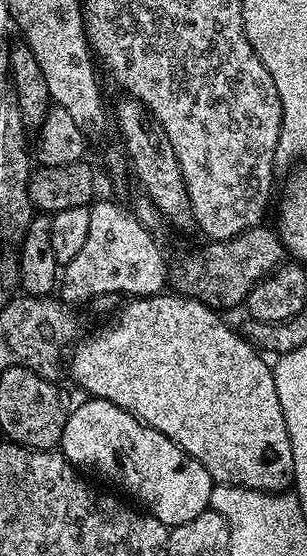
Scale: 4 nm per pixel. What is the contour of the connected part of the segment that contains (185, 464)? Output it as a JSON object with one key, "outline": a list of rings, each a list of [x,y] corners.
{"outline":[[[94,398],[84,401],[68,411],[59,439],[62,455],[76,469],[96,468],[129,495],[136,496],[150,515],[168,526],[193,522],[197,514],[208,511],[213,481],[197,458],[165,438],[165,434],[148,428],[132,412],[121,410],[121,406]]]}

